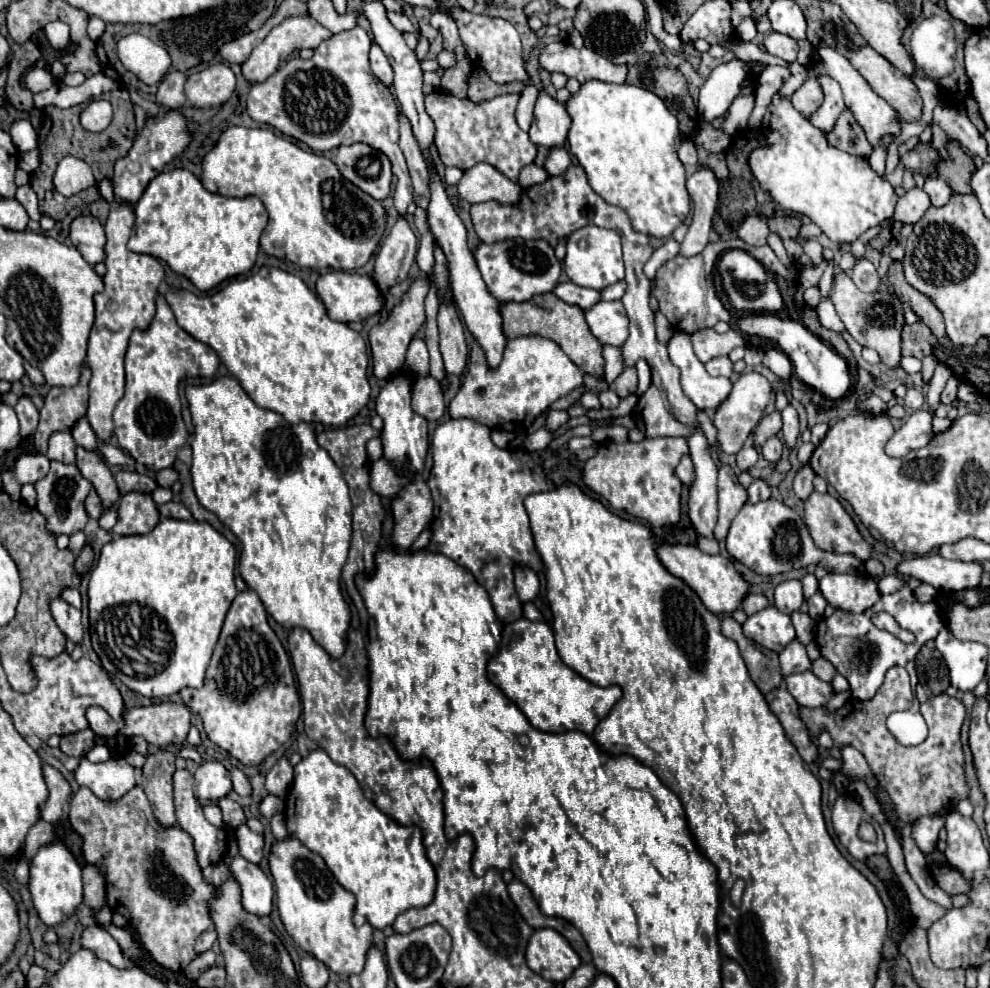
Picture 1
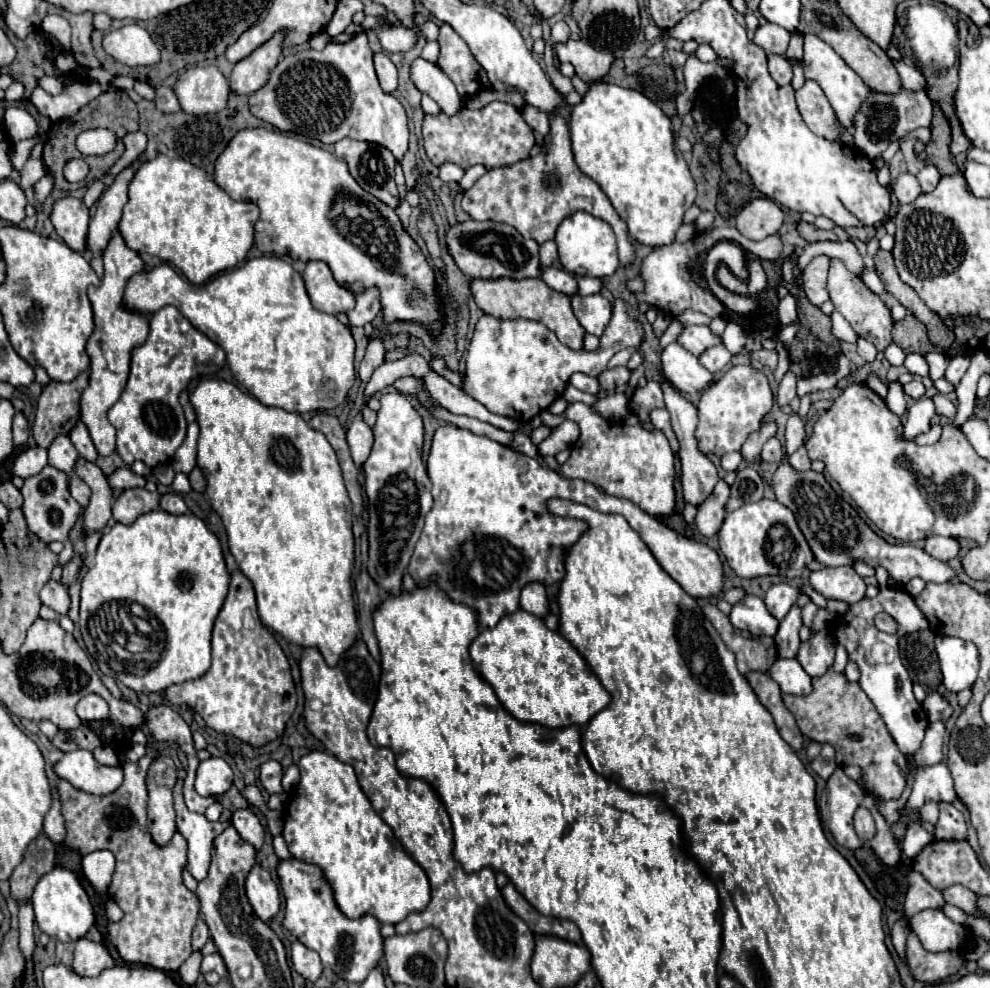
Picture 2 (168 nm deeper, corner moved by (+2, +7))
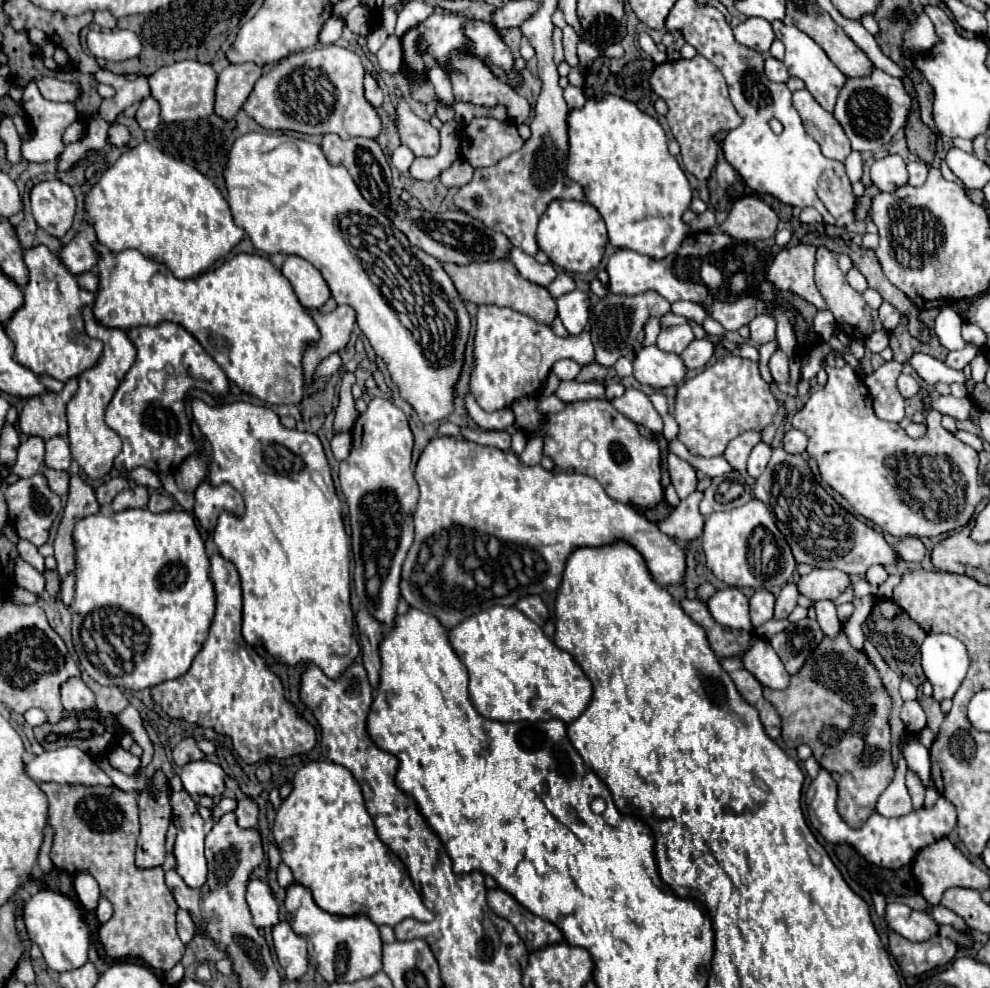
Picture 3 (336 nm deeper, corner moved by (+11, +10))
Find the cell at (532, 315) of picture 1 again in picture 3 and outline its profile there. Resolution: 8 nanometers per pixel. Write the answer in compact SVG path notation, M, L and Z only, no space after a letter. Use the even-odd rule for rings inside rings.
M487 261L481 265L465 265L465 267L443 265L443 269L447 271L447 275L455 283L459 295L465 301L473 301L475 305L493 303L497 307L509 307L509 309L529 315L531 319L535 319L543 325L549 325L549 327L551 327L553 319L557 317L557 303L551 297L551 293L545 287L523 279L511 261Z

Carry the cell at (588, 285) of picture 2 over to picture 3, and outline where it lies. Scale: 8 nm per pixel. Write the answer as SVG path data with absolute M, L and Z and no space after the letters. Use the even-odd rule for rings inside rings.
M559 273L557 275L557 279L553 281L553 285L549 285L547 287L547 291L557 299L557 297L561 297L563 293L569 293L569 291L573 291L575 289L575 281L567 275L567 273Z

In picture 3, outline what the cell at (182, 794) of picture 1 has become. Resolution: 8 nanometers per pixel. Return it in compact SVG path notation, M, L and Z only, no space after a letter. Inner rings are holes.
M185 789L181 791L171 791L171 809L173 809L173 825L177 827L177 841L175 841L175 849L173 855L177 859L177 873L181 875L181 879L197 889L205 883L207 877L207 861L203 855L203 839L205 835L211 831L211 827L226 813L232 812L237 807L237 801L225 797L221 799L219 804L213 807L213 819L211 821L203 821L199 811L197 811L197 803L189 797L189 793Z

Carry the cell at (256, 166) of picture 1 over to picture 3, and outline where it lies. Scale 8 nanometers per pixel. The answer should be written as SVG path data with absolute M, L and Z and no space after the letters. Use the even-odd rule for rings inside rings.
M253 131L235 139L223 169L223 177L231 213L237 225L251 237L253 247L267 255L285 253L311 261L327 281L333 299L339 305L351 305L357 311L357 325L377 355L387 363L393 381L399 385L401 397L413 405L413 409L419 413L419 419L423 423L431 423L447 417L453 411L453 385L459 377L463 351L469 337L469 315L441 263L433 261L433 267L427 263L427 271L433 273L435 269L435 283L447 295L449 305L445 297L441 297L441 289L431 287L431 293L435 295L425 297L425 319L411 321L411 329L417 337L415 339L363 269L361 259L345 237L343 219L351 217L351 213L369 215L375 217L383 227L389 227L401 245L409 245L409 241L383 213L363 199L345 167L331 165L325 159L319 145L283 131Z

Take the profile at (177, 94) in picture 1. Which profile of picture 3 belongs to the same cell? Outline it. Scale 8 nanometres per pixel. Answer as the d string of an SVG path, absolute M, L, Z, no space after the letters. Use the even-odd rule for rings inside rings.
M155 97L143 99L143 103L137 109L137 115L135 117L137 117L137 123L141 125L141 129L155 129L161 123L159 101Z

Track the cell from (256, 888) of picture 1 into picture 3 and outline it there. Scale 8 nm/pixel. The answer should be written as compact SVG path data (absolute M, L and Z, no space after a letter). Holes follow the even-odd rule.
M249 879L247 883L247 903L253 915L253 925L255 927L273 927L279 923L277 911L279 905L273 897L271 887L267 881L261 879Z

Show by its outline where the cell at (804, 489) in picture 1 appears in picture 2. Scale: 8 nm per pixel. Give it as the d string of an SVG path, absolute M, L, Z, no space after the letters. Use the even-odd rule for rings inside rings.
M804 446L798 448L798 450L788 458L788 462L790 462L790 466L792 466L794 470L810 470L810 458L808 458L808 452L806 452Z

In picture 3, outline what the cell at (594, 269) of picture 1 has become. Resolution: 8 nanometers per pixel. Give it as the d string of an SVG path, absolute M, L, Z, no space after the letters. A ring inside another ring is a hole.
M551 201L537 229L539 249L547 253L553 265L573 273L595 271L601 265L607 241L605 221L599 211L587 201Z

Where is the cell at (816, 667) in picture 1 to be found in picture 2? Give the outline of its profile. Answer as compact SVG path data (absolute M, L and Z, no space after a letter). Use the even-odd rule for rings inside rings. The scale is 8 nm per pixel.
M810 630L810 632L812 632L810 638L806 642L800 642L796 660L802 664L806 674L822 676L834 662L836 640L828 632L820 632L820 630Z

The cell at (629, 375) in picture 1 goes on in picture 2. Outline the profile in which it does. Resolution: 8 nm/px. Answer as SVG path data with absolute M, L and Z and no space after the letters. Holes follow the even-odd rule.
M626 366L604 370L604 372L598 376L598 382L600 382L600 388L602 388L604 394L624 392L626 386L628 386L628 380L630 380L630 370L628 370Z

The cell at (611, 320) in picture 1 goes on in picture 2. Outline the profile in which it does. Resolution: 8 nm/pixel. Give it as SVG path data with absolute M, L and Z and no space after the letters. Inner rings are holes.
M574 294L572 310L574 310L580 326L588 334L594 334L594 336L600 336L612 318L610 302L600 294L592 294L592 296Z

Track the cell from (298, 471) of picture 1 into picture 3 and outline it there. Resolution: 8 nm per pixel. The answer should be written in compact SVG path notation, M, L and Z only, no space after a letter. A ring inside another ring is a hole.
M193 399L191 401L191 409L193 409L193 419L199 425L203 437L211 443L211 463L209 463L209 471L207 471L207 479L213 487L229 483L233 485L243 501L245 501L245 513L243 515L235 515L235 513L227 513L223 511L219 515L219 521L215 525L215 535L213 541L219 549L219 553L229 559L241 577L241 587L243 587L243 637L249 645L259 649L259 641L261 645L273 655L277 657L283 665L297 665L297 663L315 663L327 677L335 679L339 677L339 673L345 669L345 665L351 665L355 661L355 657L360 654L360 646L357 645L355 639L355 631L353 631L353 611L349 605L349 583L351 583L351 575L349 575L349 537L345 533L345 525L343 525L343 517L341 517L341 501L335 493L335 485L331 479L331 471L327 465L327 457L323 451L323 445L319 441L317 435L305 431L297 431L297 429L287 429L283 427L279 415L275 411L271 411L269 407L259 407L253 403L243 403L243 401L233 401L233 403L225 403L219 407L211 407L201 399Z

